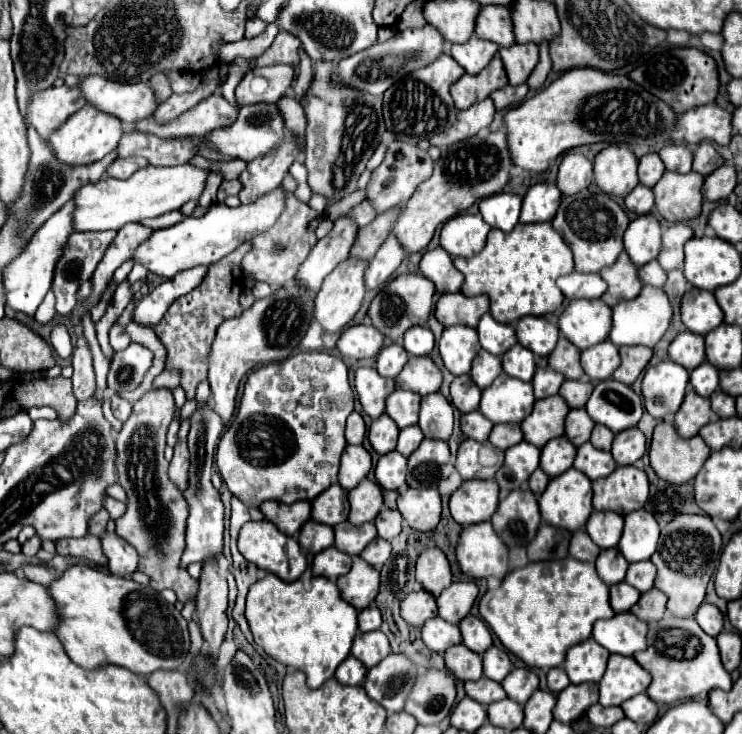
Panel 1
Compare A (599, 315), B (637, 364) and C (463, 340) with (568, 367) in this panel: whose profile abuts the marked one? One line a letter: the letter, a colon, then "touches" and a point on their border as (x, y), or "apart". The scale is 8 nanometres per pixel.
A: touches (570, 341)
B: apart
C: apart

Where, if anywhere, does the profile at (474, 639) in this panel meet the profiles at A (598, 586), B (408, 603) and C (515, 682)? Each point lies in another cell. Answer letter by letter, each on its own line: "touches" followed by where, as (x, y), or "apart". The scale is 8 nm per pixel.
A: touches (485, 622)
B: apart
C: apart

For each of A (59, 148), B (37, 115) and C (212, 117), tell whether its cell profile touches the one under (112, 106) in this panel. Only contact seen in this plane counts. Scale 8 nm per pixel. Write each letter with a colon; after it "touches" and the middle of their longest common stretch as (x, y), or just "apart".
A: touches (107, 112)
B: touches (82, 94)
C: touches (141, 120)

